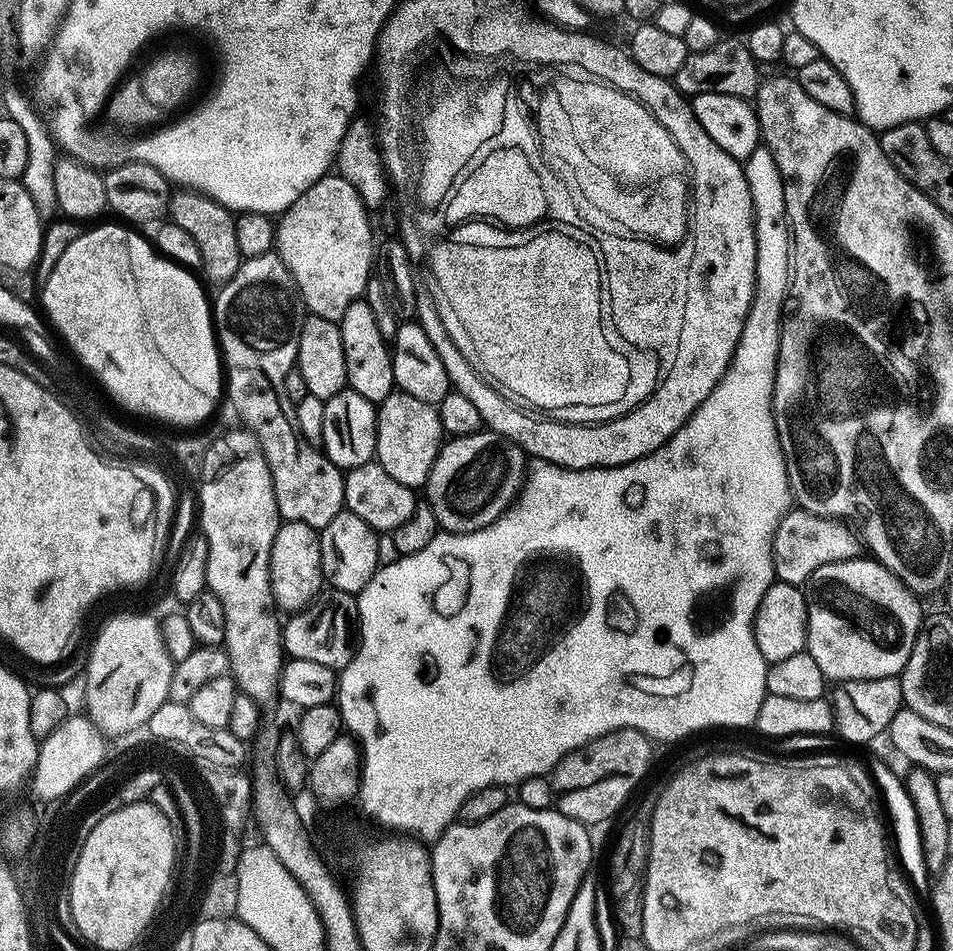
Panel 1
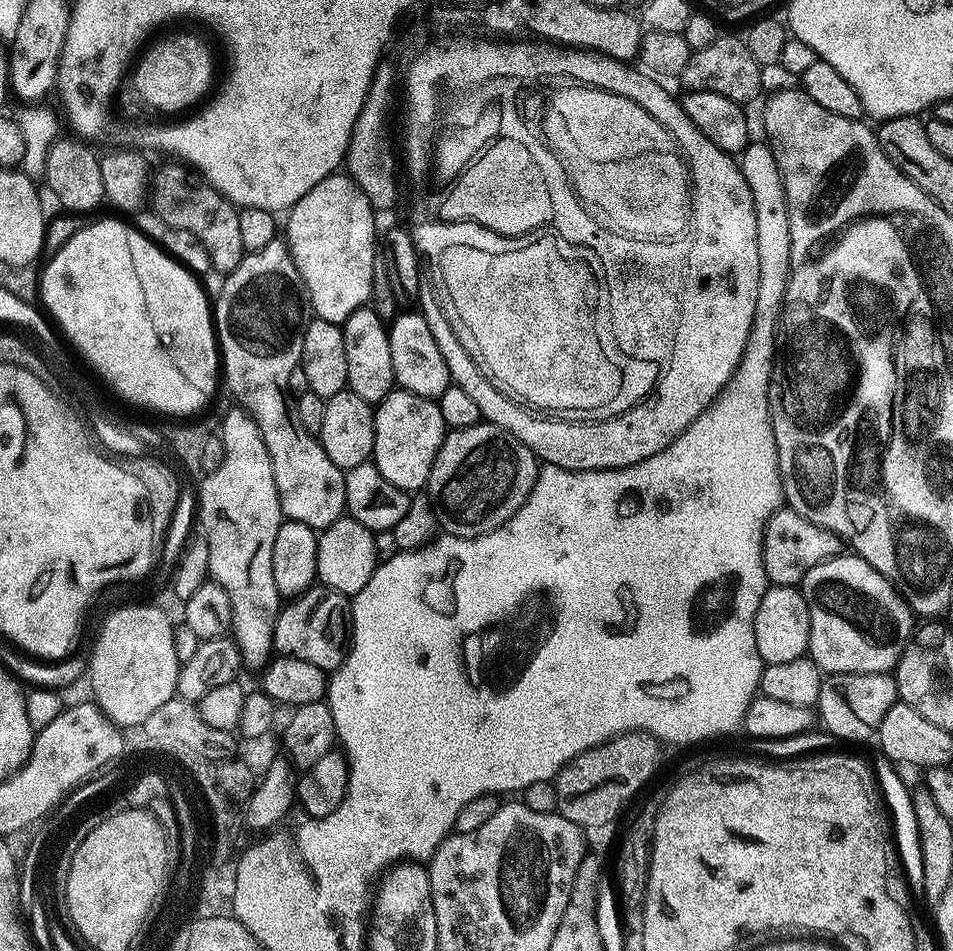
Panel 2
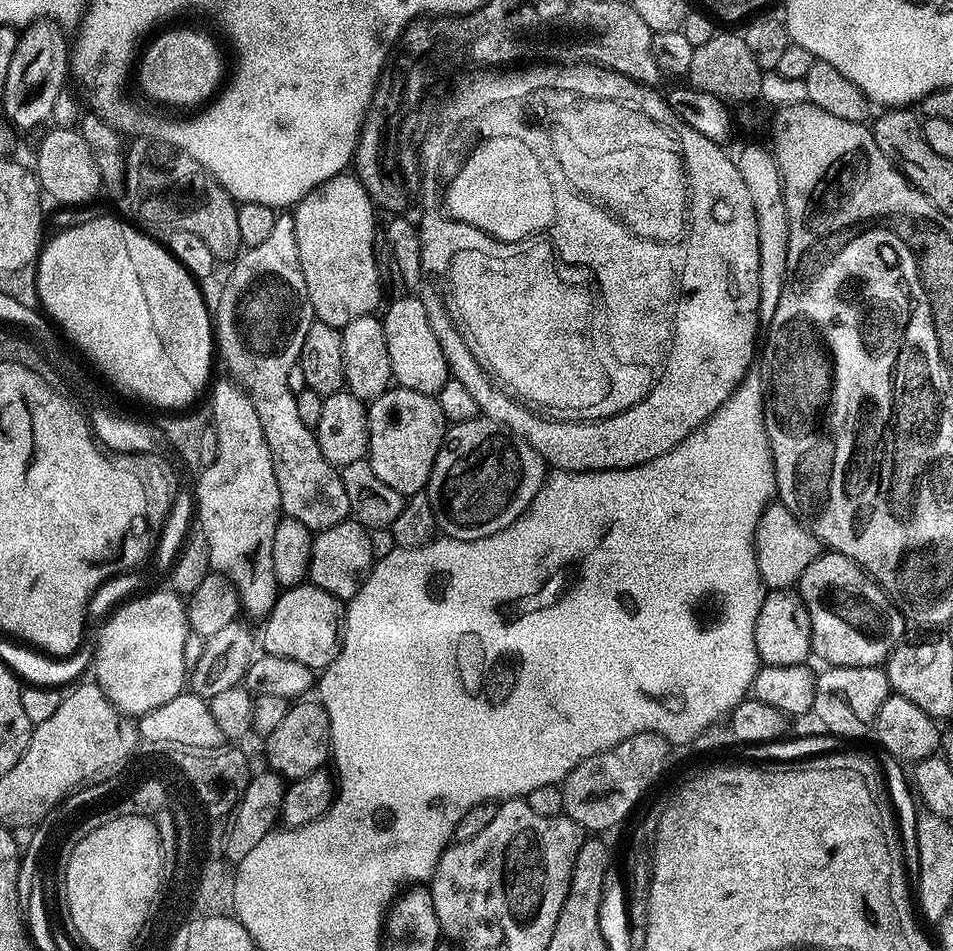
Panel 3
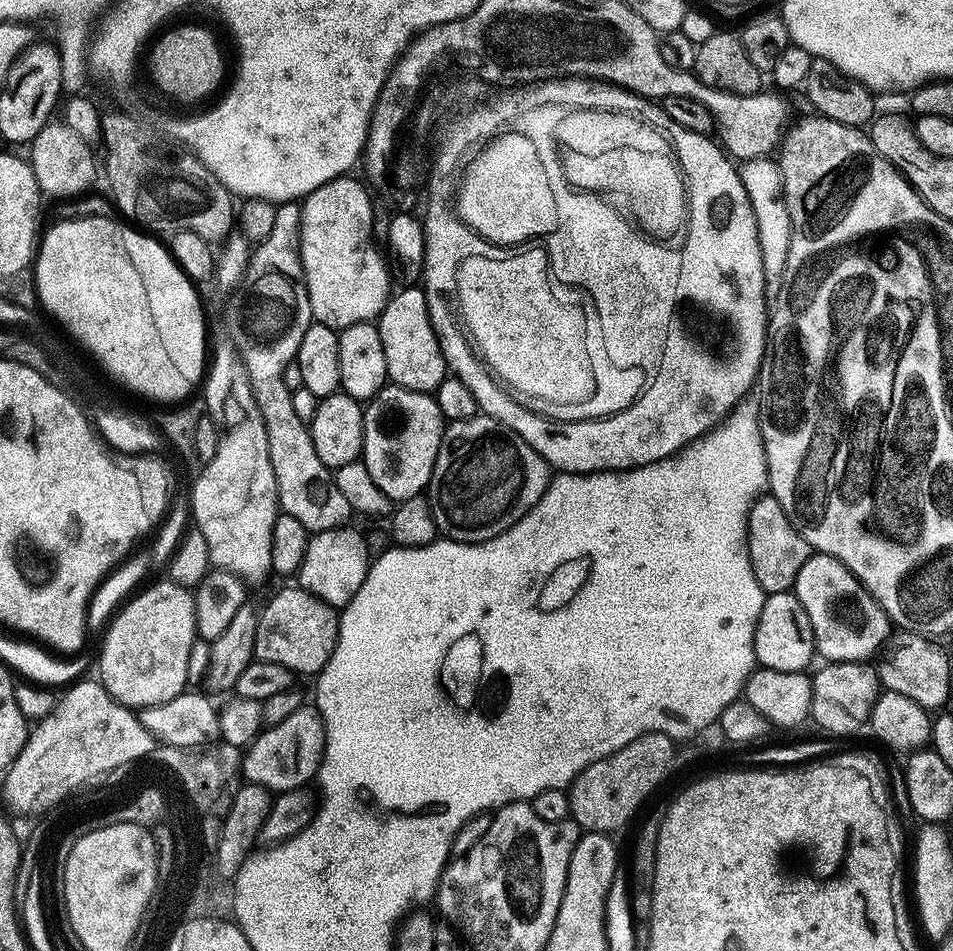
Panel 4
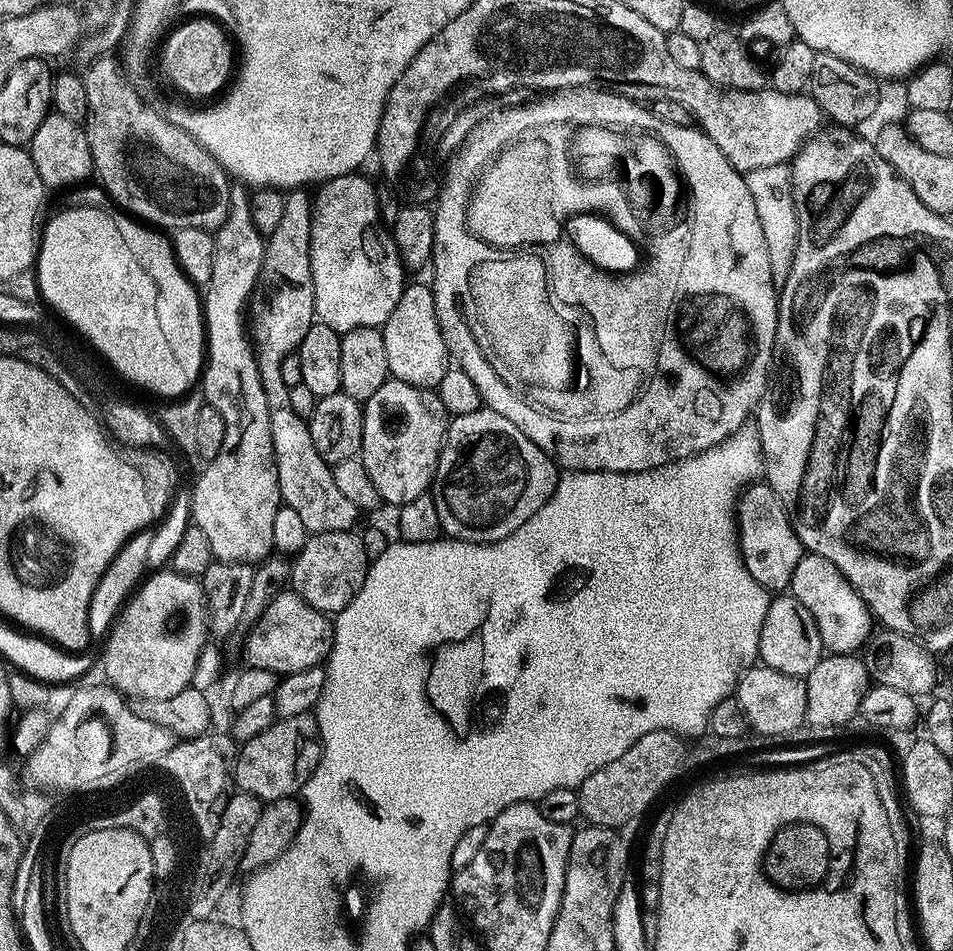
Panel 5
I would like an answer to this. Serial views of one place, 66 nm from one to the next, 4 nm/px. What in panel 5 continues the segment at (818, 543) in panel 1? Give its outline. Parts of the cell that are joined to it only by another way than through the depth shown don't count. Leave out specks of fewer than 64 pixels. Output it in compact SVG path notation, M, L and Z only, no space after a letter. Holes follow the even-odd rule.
M767 482L749 483L739 493L734 504L734 529L738 537L740 559L746 570L750 570L750 578L767 588L769 593L783 593L791 585L794 566L805 555L806 549L792 529L780 499Z

